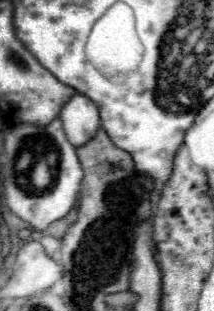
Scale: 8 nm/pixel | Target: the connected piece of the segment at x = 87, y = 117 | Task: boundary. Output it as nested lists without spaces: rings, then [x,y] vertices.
[[[73,94],[63,104],[59,118],[73,146],[85,144],[85,140],[91,140],[99,130],[99,108],[83,94]]]

